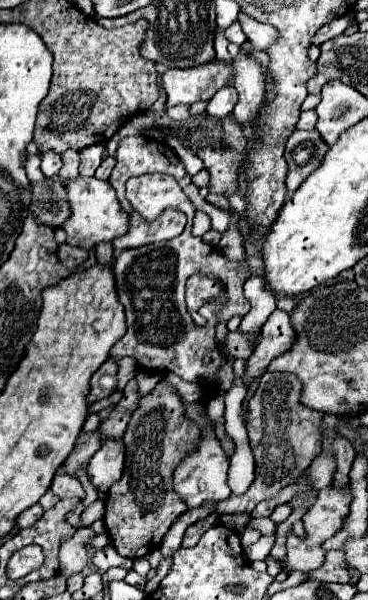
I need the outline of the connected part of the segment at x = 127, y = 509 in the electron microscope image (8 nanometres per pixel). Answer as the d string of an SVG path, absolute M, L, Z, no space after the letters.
M167 381L157 383L149 395L139 399L139 407L133 411L123 435L123 475L111 485L105 499L107 511L103 523L119 555L141 559L159 549L159 543L167 535L169 527L187 511L187 505L175 495L171 479L173 469L185 455L193 451L197 439L199 431L195 423L185 417L183 403Z

